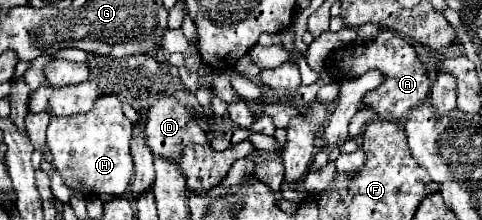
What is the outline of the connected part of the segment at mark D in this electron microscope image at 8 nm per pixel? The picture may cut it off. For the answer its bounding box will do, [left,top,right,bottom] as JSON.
[146,97,256,195]

